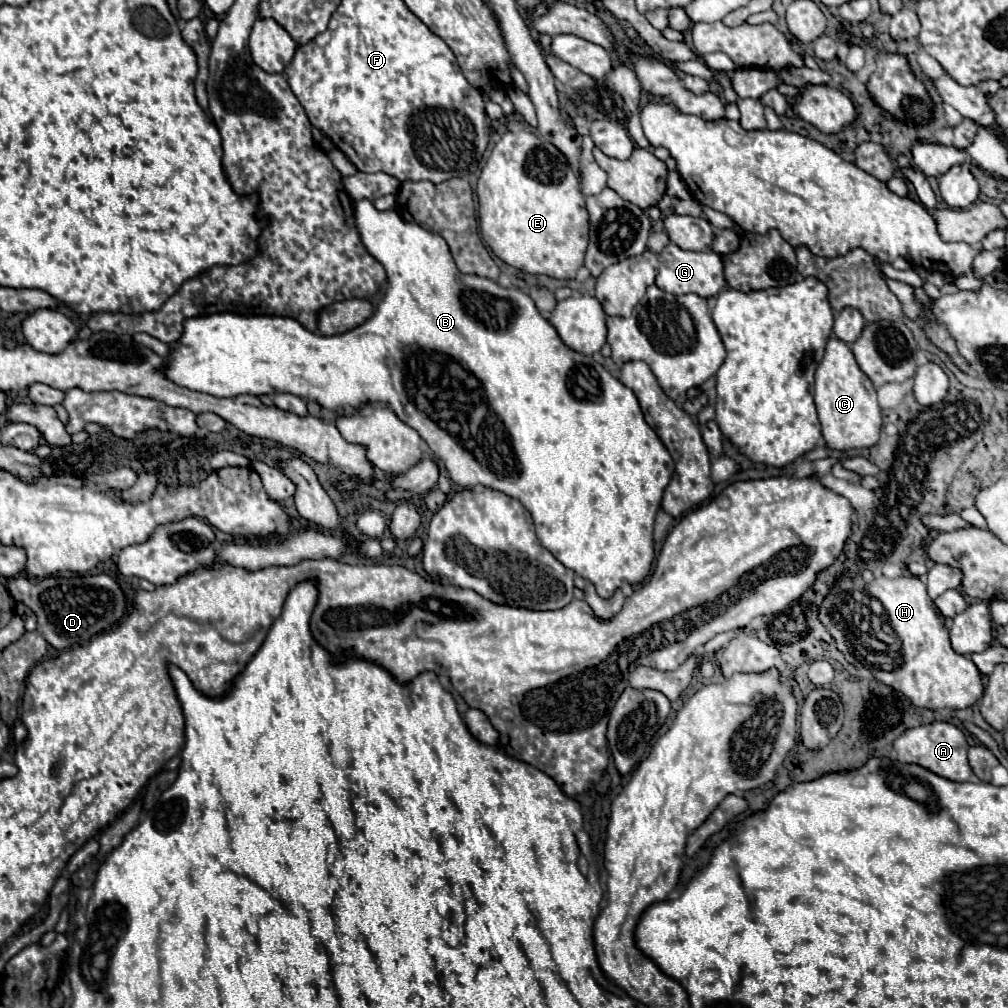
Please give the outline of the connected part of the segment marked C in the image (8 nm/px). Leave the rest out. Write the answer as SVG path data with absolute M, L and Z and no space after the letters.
M838 337L828 339L824 359L816 369L814 403L818 409L822 435L830 449L848 451L872 447L878 443L882 427L882 409L876 399L876 389L866 377L866 373L858 367L852 349Z

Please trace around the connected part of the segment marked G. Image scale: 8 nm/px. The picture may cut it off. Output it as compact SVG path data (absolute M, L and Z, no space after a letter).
M670 243L660 253L660 267L656 275L656 285L672 295L684 295L684 293L696 293L700 297L714 297L724 289L728 283L724 281L724 263L722 255L714 251L684 251L678 245Z

